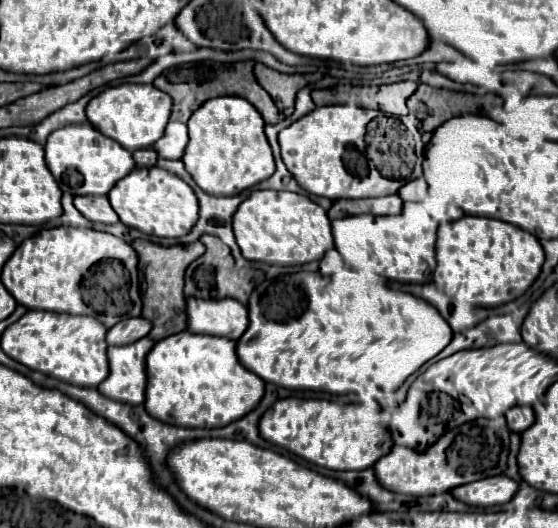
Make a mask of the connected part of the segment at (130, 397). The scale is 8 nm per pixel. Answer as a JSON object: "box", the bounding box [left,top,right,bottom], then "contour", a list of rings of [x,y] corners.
{"box":[98,337,154,405],"contour":[[[150,337],[132,345],[110,347],[110,375],[98,385],[100,393],[112,397],[114,401],[142,405],[146,393],[146,355],[152,347],[154,341]]]}

